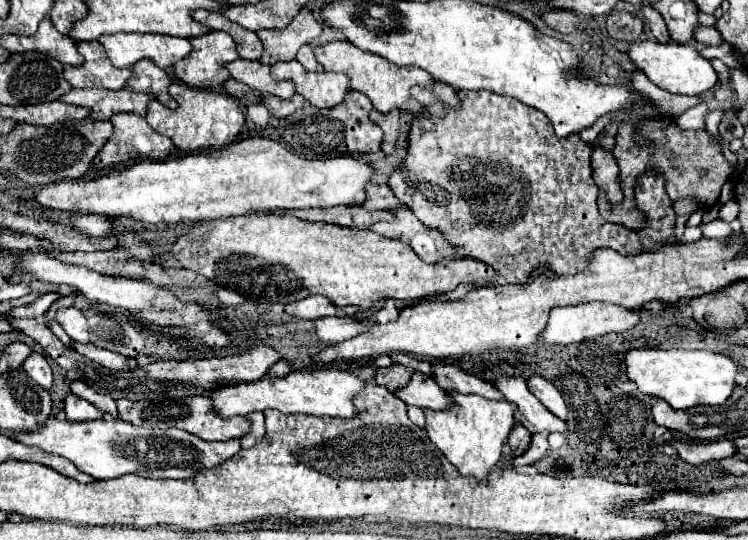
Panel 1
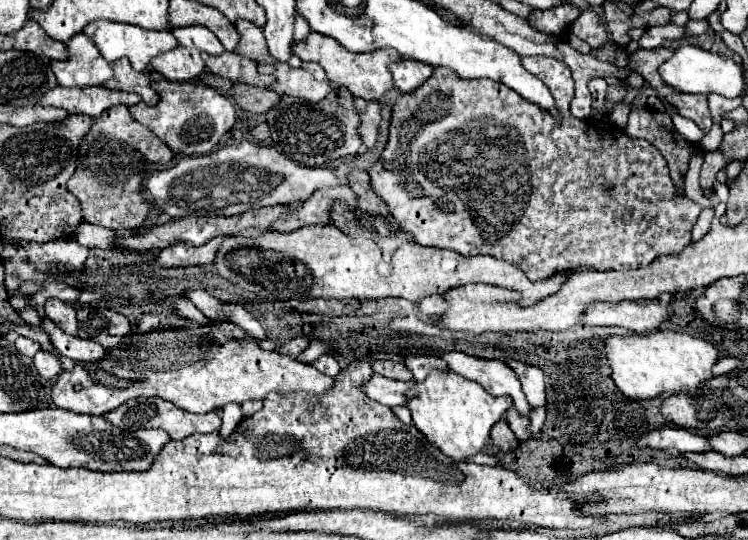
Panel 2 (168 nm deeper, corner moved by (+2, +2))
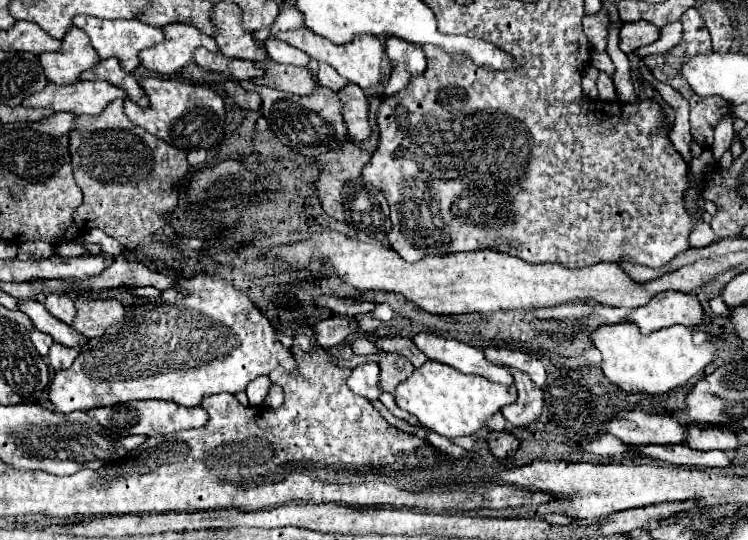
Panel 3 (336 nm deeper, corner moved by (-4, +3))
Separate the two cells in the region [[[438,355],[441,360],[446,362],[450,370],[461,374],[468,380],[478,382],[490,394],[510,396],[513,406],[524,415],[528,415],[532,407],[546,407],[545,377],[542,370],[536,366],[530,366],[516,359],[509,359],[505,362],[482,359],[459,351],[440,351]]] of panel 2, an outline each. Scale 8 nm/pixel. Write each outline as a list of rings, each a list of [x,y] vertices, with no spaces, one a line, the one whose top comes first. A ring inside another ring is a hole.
[[[440,351],[438,355],[453,372],[478,382],[494,396],[510,396],[513,406],[522,414],[531,412],[533,406],[528,403],[517,374],[505,362],[482,359],[459,351]]]
[[[516,359],[506,360],[505,363],[517,374],[528,403],[533,407],[546,407],[545,377],[542,370]]]

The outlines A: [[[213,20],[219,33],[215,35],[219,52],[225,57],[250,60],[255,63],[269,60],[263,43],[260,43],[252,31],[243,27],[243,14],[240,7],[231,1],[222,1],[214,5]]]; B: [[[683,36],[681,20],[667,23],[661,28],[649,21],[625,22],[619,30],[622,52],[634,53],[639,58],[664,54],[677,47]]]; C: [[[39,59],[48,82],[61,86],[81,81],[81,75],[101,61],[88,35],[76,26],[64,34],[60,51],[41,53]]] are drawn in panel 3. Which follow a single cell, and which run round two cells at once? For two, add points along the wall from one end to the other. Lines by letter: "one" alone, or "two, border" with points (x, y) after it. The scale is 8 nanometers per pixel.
A: one
B: two, border (661, 28), (659, 37), (654, 42), (645, 44), (632, 51)
C: one

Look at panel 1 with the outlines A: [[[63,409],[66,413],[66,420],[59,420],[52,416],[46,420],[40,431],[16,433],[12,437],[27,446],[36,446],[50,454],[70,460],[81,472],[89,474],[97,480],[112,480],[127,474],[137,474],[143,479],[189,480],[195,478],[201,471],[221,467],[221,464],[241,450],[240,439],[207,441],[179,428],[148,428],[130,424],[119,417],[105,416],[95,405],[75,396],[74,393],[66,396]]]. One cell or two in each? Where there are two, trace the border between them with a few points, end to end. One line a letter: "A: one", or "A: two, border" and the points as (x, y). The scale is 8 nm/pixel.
A: two, border (105, 416), (78, 422), (66, 419)

